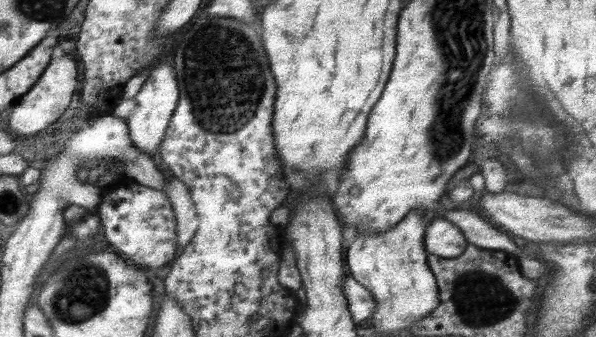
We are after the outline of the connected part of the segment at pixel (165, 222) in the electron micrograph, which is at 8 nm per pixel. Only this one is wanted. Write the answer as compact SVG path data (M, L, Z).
M134 181L126 187L112 186L98 193L100 204L95 212L102 218L104 237L116 248L116 254L130 259L134 265L156 271L176 259L176 218L172 204L163 191Z

